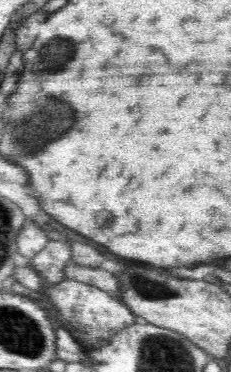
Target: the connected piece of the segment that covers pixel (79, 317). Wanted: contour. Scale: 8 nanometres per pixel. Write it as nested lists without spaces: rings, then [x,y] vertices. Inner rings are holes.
[[[65,279],[48,287],[45,293],[56,310],[55,317],[74,326],[81,343],[92,345],[94,348],[109,342],[119,329],[132,325],[138,319],[138,316],[120,299],[86,282]]]

